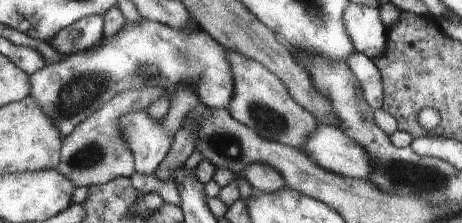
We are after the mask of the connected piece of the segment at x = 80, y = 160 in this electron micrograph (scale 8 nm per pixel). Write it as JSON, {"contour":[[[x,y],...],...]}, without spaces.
{"contour":[[[147,84],[145,88],[129,88],[129,90],[113,96],[113,100],[105,102],[89,120],[85,120],[73,134],[65,138],[63,162],[58,168],[59,172],[69,176],[77,187],[105,184],[115,178],[129,178],[135,168],[134,156],[119,132],[119,126],[117,126],[119,118],[133,110],[135,112],[148,110],[149,106],[164,94],[169,94],[169,102],[173,102],[173,93],[165,91],[163,87]]]}

